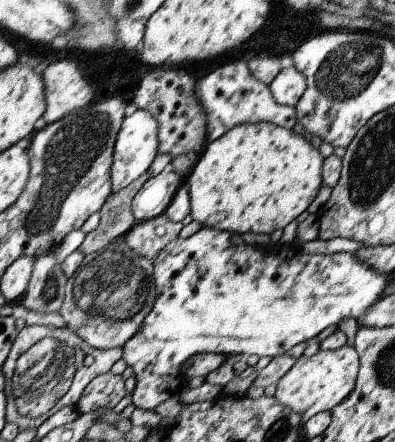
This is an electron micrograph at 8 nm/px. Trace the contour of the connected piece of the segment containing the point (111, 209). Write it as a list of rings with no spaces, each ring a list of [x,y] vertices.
[[[150,171],[138,177],[136,181],[132,181],[122,191],[108,195],[108,199],[99,211],[100,225],[86,235],[86,239],[79,247],[84,255],[90,255],[104,249],[114,239],[123,237],[137,223],[134,220],[130,204],[148,179],[151,179]]]

